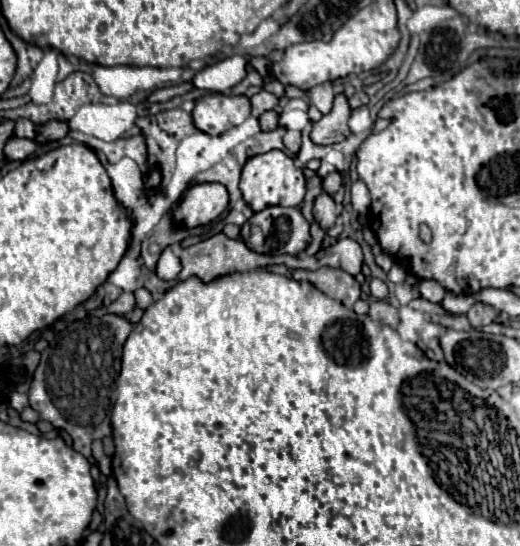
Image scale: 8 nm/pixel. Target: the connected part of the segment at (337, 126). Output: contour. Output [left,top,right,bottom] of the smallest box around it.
[310,94,350,144]

